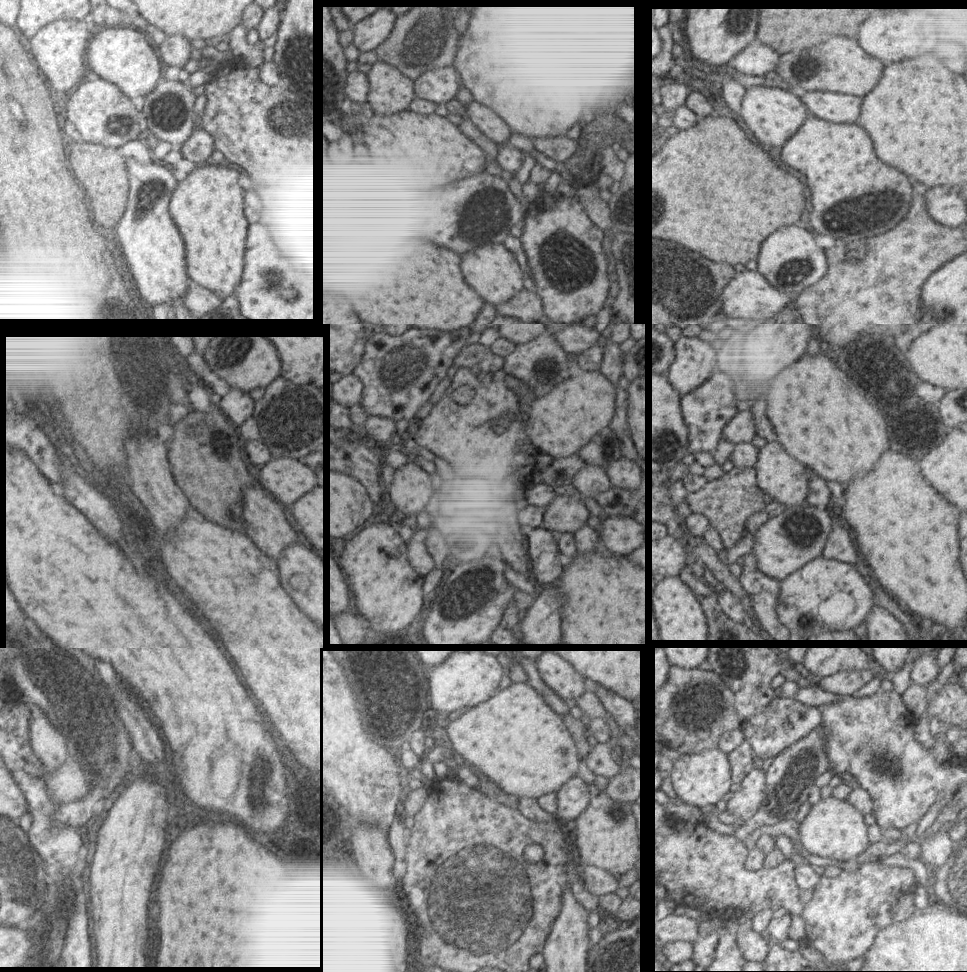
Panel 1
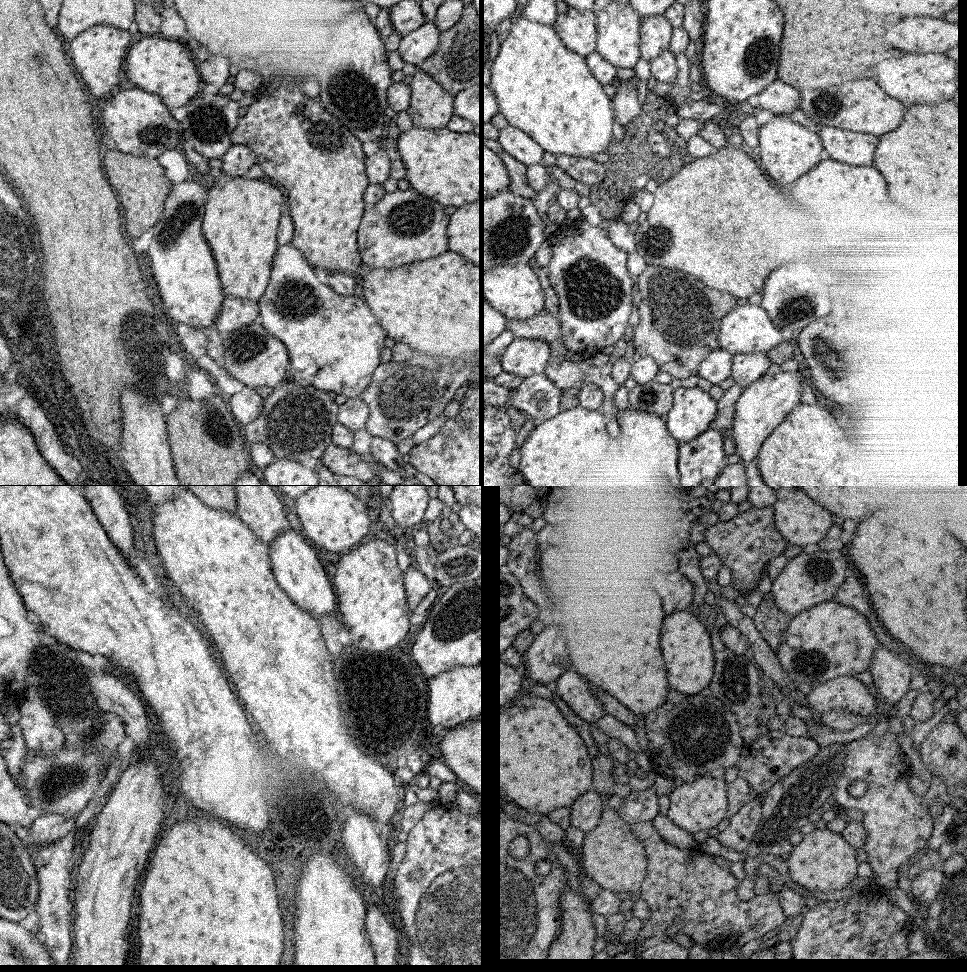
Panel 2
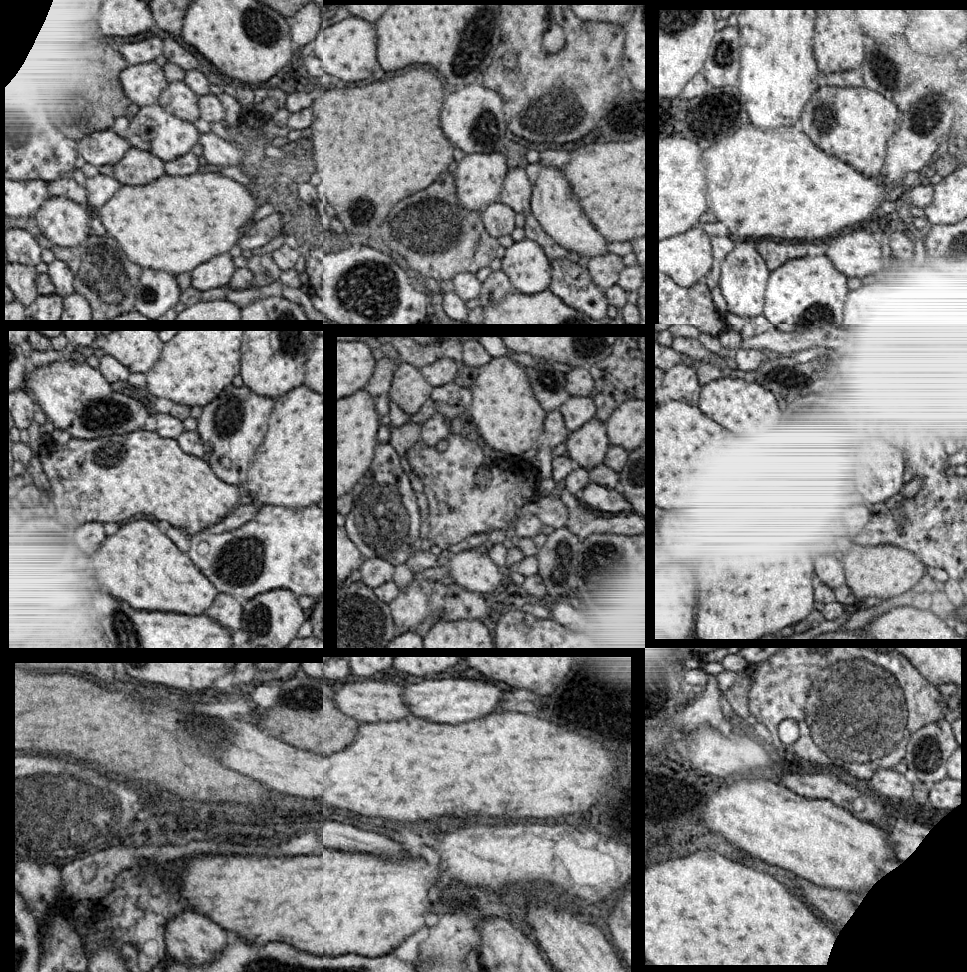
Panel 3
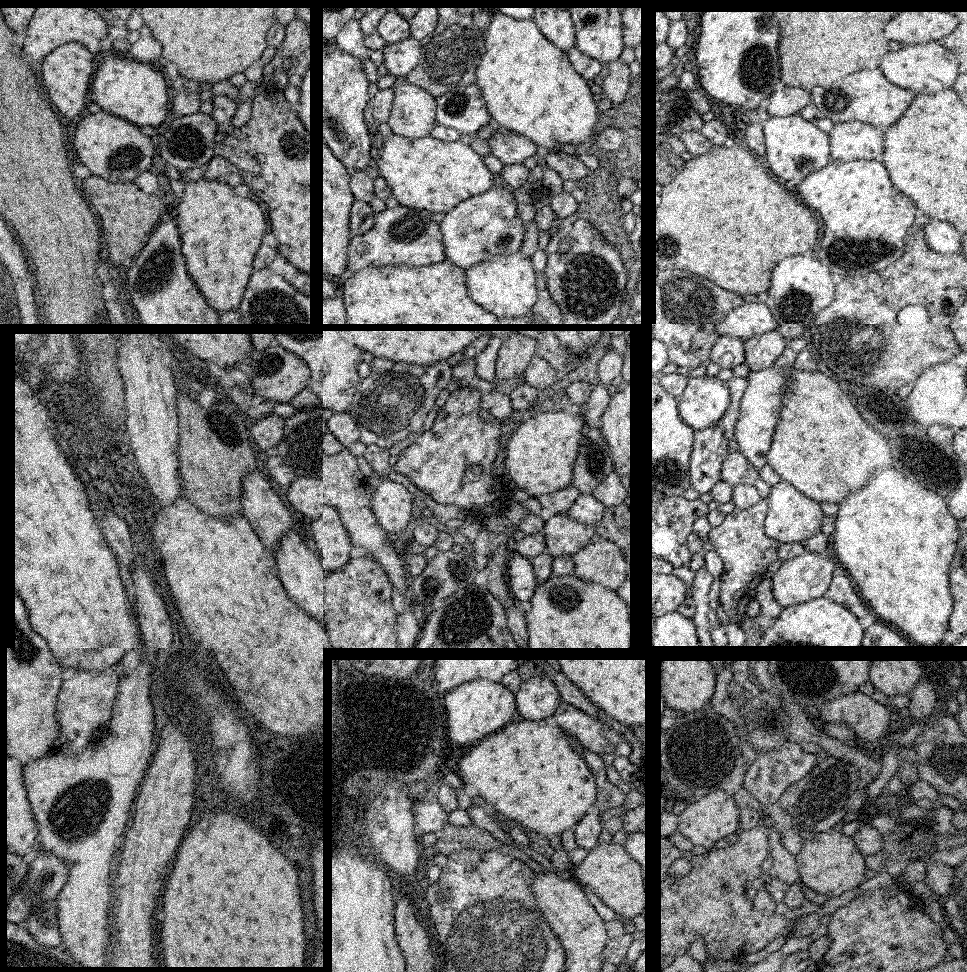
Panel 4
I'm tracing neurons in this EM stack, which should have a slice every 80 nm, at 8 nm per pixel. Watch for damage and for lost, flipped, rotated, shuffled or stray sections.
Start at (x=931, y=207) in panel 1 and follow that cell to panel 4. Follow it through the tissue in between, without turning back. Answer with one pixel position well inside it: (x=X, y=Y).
(x=943, y=238)

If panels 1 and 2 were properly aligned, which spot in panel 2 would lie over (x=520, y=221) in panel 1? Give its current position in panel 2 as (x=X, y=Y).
(x=548, y=246)

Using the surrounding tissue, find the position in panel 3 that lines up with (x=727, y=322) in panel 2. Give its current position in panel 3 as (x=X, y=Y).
(x=465, y=189)

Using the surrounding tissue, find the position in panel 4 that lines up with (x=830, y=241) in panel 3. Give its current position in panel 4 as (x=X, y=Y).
(x=884, y=630)

